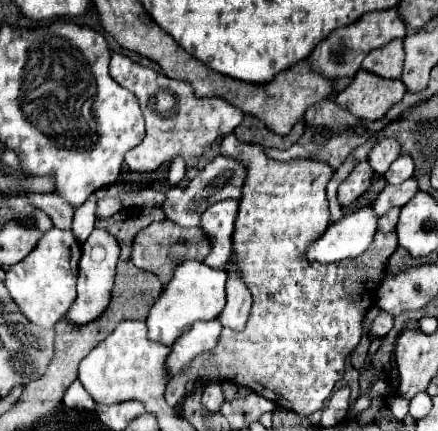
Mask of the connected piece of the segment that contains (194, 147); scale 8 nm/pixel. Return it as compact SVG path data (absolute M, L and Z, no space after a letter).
M112 51L110 75L116 83L130 89L138 97L146 119L146 137L124 157L130 171L152 173L158 167L172 163L176 157L182 157L186 165L194 167L198 159L210 149L214 139L232 133L244 117L244 113L238 107L232 107L226 99L200 99L192 93L188 83L156 73L152 67L144 67L118 51Z

